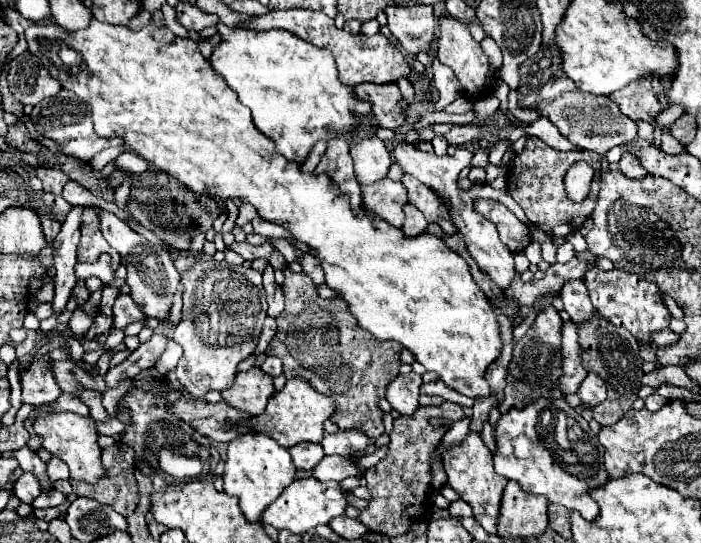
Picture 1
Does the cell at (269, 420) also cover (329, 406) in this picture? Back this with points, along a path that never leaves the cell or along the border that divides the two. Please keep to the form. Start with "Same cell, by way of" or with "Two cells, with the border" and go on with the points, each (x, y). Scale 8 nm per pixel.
Same cell, by way of (316, 418)

